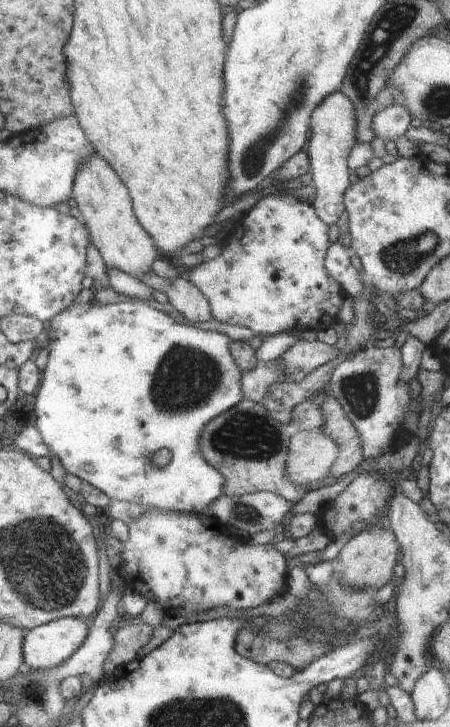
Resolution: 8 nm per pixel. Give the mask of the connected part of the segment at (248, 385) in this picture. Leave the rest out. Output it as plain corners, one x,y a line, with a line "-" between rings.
257,361
257,365
252,370
241,374
241,391
244,398
260,403
261,398
276,381
283,383
281,371
273,362

